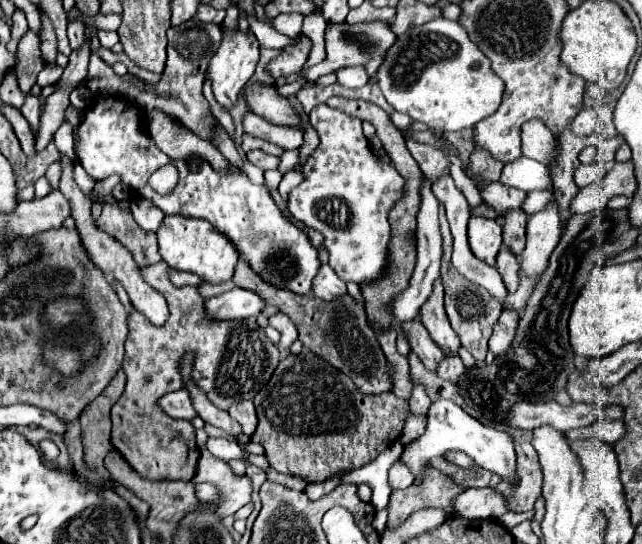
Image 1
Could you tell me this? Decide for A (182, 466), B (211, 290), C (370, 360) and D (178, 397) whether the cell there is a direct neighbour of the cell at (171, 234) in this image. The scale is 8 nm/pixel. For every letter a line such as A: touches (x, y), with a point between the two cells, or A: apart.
A: touches (166, 263)
B: touches (218, 283)
C: touches (235, 266)
D: apart

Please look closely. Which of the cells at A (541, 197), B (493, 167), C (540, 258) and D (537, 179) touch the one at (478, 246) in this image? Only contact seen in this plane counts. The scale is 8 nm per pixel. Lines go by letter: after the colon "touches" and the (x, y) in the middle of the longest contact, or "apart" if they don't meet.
A: apart
B: apart
C: apart
D: apart

